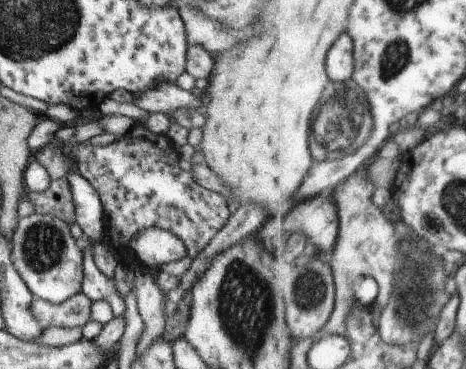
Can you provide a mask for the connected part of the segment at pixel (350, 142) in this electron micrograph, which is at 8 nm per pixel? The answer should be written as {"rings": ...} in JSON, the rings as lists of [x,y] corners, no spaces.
{"rings":[[[353,78],[339,83],[331,81],[327,86],[327,96],[323,96],[320,104],[317,104],[313,112],[311,122],[312,155],[315,161],[325,162],[341,160],[346,154],[360,149],[368,139],[373,127],[372,111],[367,92],[355,82]]]}

